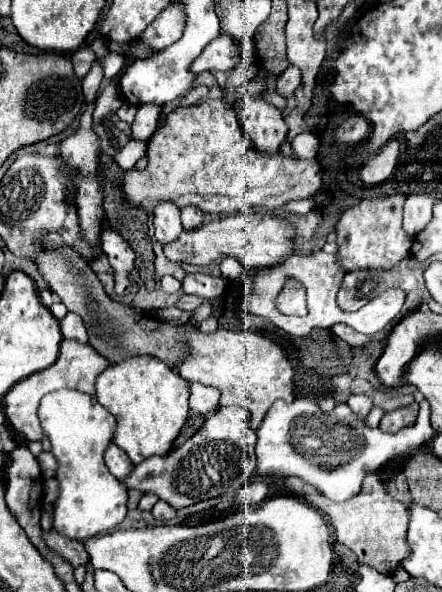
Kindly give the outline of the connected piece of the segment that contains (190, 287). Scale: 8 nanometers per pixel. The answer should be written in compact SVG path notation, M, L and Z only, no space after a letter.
M190 273L184 277L182 291L212 301L212 299L218 299L224 295L226 285L228 285L228 279L224 279L224 277L214 277L214 275L206 275L206 273Z

